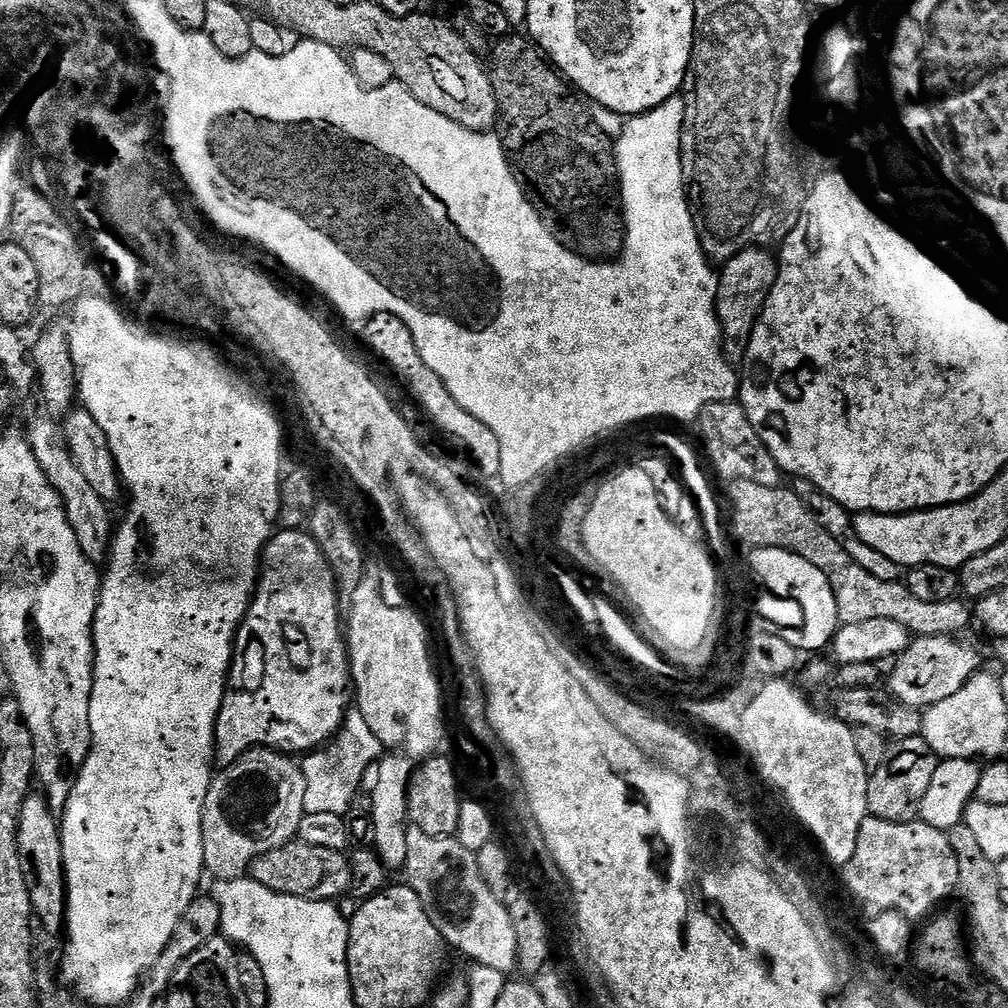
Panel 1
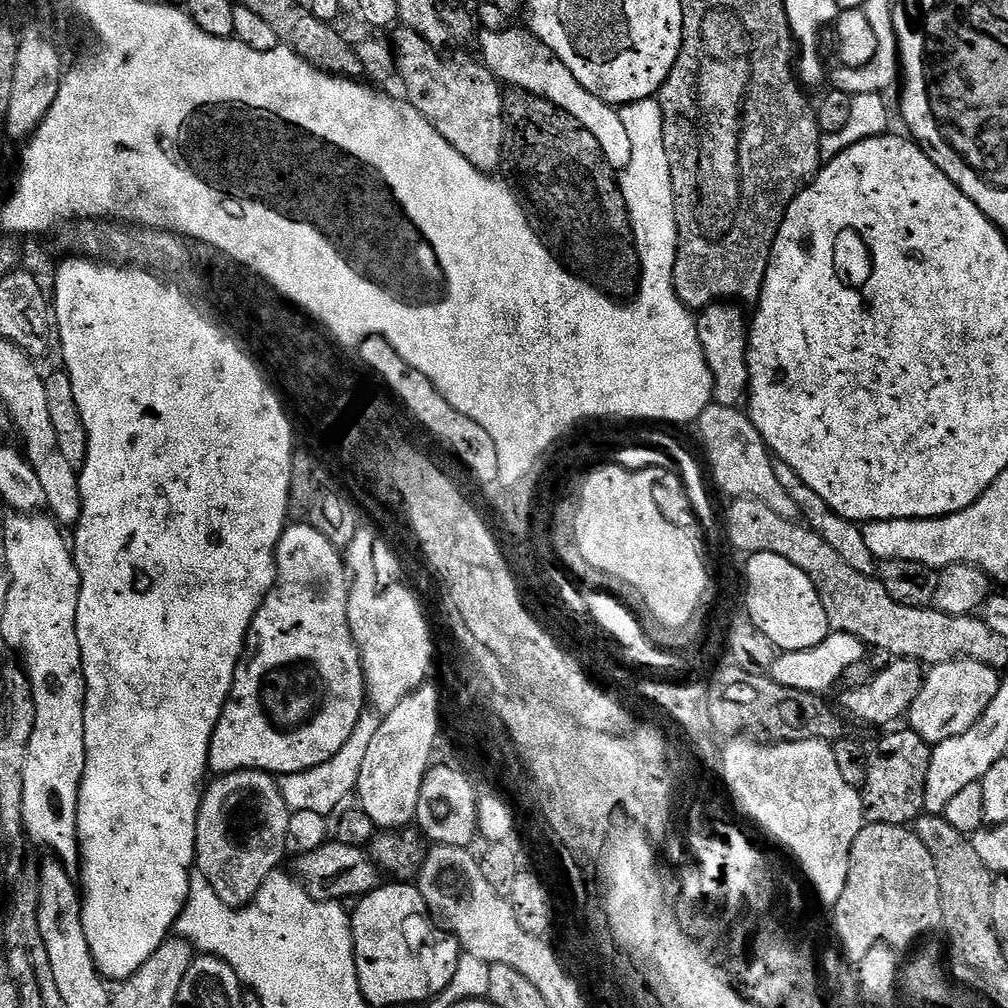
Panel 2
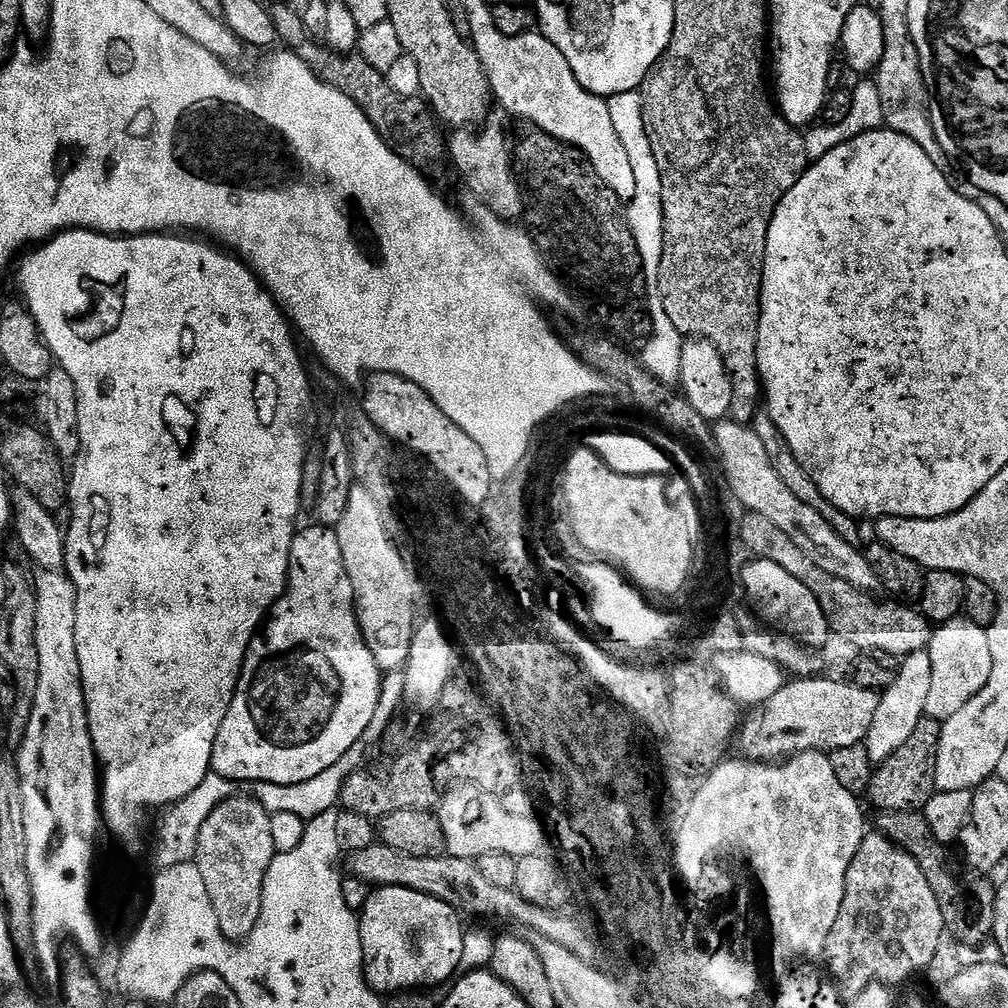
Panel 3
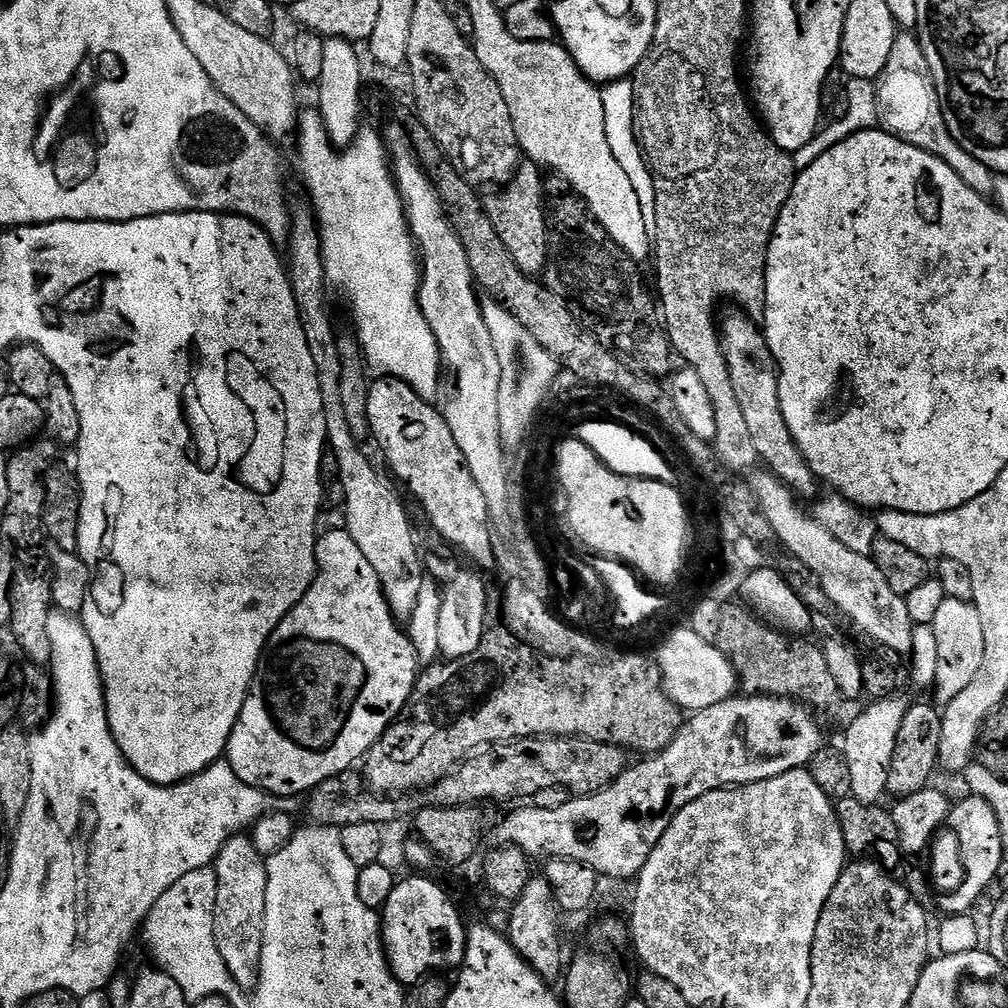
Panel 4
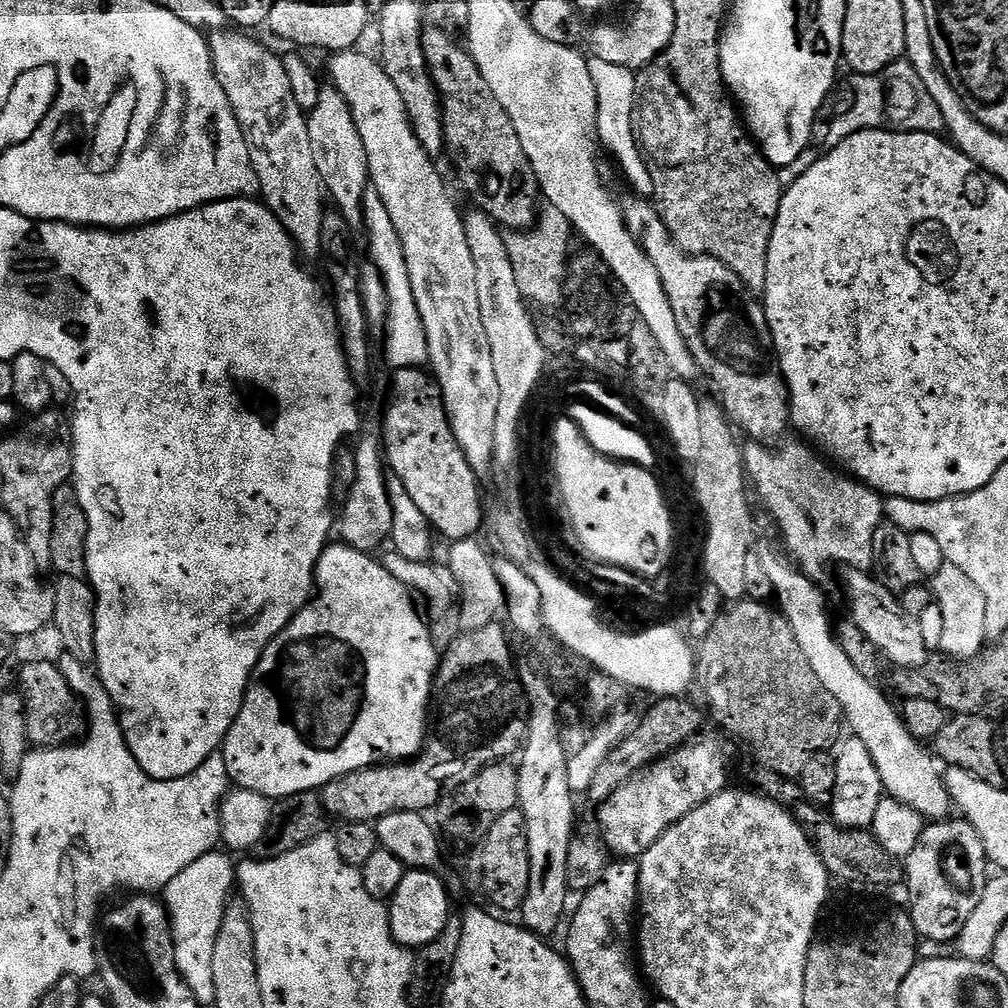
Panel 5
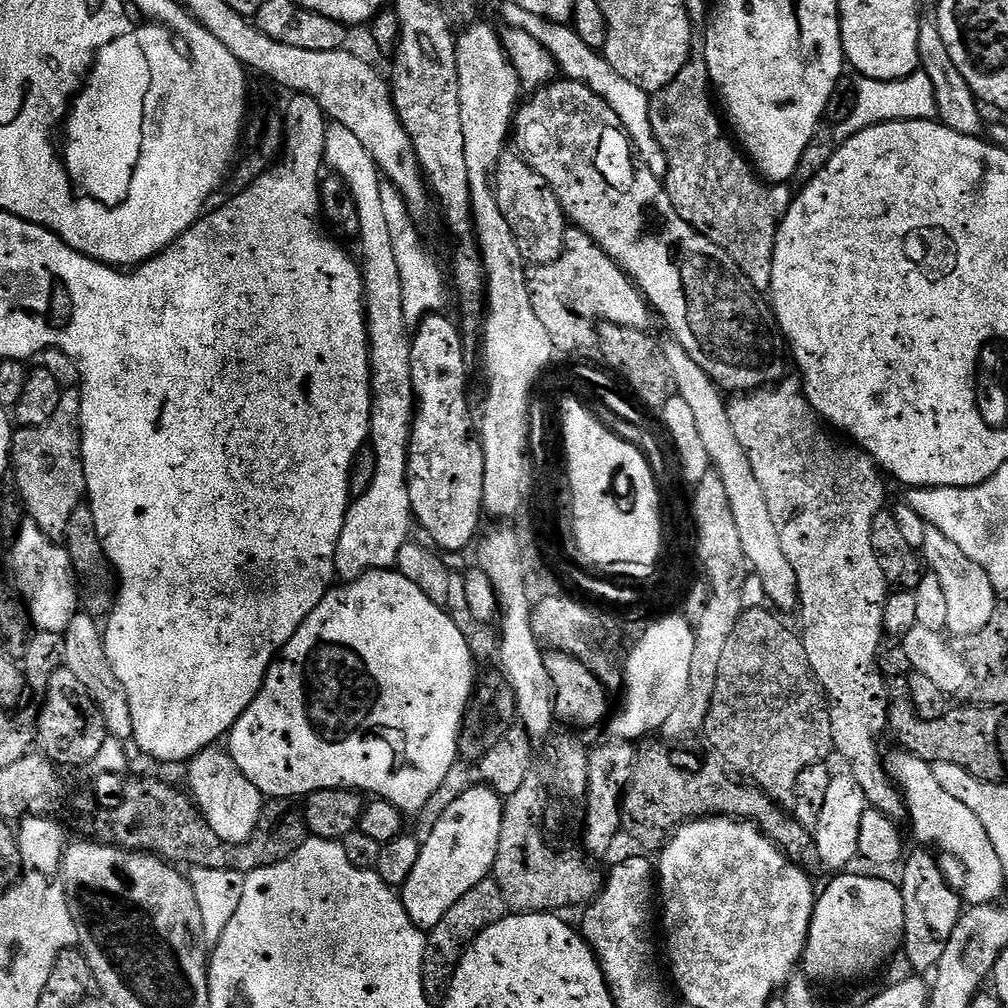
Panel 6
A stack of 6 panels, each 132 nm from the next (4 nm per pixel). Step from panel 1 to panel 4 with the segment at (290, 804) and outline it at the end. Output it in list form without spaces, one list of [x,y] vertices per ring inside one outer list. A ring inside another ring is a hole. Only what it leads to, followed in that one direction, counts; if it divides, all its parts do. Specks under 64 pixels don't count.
[[[251,835],[231,836],[216,855],[217,896],[214,902],[213,932],[230,978],[237,989],[253,989],[260,980],[260,959],[266,922],[266,886],[268,865],[254,846]]]

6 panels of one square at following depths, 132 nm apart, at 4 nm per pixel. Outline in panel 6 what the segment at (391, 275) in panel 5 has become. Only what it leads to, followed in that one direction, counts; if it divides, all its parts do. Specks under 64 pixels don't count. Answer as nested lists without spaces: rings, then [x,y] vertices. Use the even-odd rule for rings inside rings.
[[[381,181],[381,207],[385,212],[386,226],[393,241],[394,258],[402,279],[402,312],[410,328],[417,327],[427,315],[440,311],[448,302],[446,278],[439,264],[424,246],[420,232],[414,222],[413,213],[392,183]]]

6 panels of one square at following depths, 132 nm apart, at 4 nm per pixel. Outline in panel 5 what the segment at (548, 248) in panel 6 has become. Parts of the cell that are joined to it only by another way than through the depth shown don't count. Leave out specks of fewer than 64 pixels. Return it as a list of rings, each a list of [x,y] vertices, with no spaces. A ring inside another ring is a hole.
[[[425,27],[422,34],[422,48],[426,54],[428,69],[434,78],[434,86],[440,95],[440,109],[444,115],[444,146],[446,156],[452,159],[460,180],[479,211],[485,212],[491,220],[504,230],[527,230],[536,223],[538,203],[542,193],[536,181],[534,170],[526,158],[526,150],[522,150],[522,142],[518,142],[518,130],[514,130],[514,122],[510,122],[510,114],[502,110],[502,102],[494,98],[494,90],[482,78],[472,53],[459,39],[446,34],[440,28]]]

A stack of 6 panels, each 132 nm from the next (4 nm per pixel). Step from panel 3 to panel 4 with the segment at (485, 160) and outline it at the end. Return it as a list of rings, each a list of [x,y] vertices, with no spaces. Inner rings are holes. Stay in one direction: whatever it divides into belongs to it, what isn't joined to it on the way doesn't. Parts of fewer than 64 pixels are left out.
[[[527,158],[521,159],[507,185],[493,191],[493,196],[484,200],[486,214],[490,222],[494,222],[494,230],[498,230],[498,238],[502,238],[506,250],[510,250],[510,258],[518,262],[518,270],[533,278],[543,273],[548,262],[549,227],[546,219],[544,180],[540,175],[542,169],[539,164]]]

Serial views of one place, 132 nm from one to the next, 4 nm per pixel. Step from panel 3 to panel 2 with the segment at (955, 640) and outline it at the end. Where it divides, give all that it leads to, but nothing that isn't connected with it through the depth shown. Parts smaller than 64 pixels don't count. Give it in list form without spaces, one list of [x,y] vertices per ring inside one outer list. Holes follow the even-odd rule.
[[[967,658],[931,665],[927,669],[918,698],[914,698],[908,708],[907,727],[933,746],[946,742],[946,738],[954,738],[970,730],[970,726],[978,722],[986,706],[990,706],[994,694],[998,694],[1002,683],[1000,676],[997,669]]]

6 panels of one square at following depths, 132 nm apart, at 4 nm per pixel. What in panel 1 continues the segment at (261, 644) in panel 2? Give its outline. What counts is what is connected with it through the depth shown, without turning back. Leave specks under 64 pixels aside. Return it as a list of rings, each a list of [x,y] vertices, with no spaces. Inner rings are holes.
[[[304,530],[277,531],[264,548],[256,594],[236,632],[232,666],[226,681],[228,689],[216,719],[214,760],[217,765],[234,763],[250,748],[307,754],[327,745],[339,732],[344,715],[350,710],[350,693],[354,688],[339,598],[336,576],[316,539]]]

